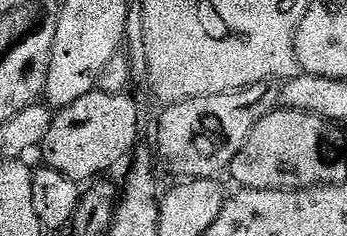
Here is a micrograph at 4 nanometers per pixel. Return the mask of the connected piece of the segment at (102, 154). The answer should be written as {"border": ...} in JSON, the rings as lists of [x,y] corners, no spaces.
{"border":[[[93,91],[84,94],[84,98],[76,98],[67,108],[57,109],[52,126],[48,126],[48,134],[44,134],[44,142],[40,149],[45,167],[64,174],[70,180],[93,182],[107,175],[109,168],[114,168],[122,159],[129,157],[139,147],[138,131],[142,128],[142,112],[130,94],[108,94]]]}

